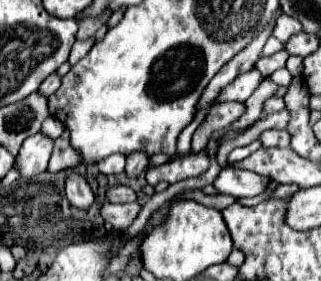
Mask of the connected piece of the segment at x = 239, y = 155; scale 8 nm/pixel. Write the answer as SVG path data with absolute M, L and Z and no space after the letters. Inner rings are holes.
M257 140L257 142L253 142L251 146L241 146L241 148L233 148L231 150L231 154L229 154L229 162L235 162L235 160L243 160L243 158L247 158L249 154L253 154L255 150L259 150L261 148L261 142Z

